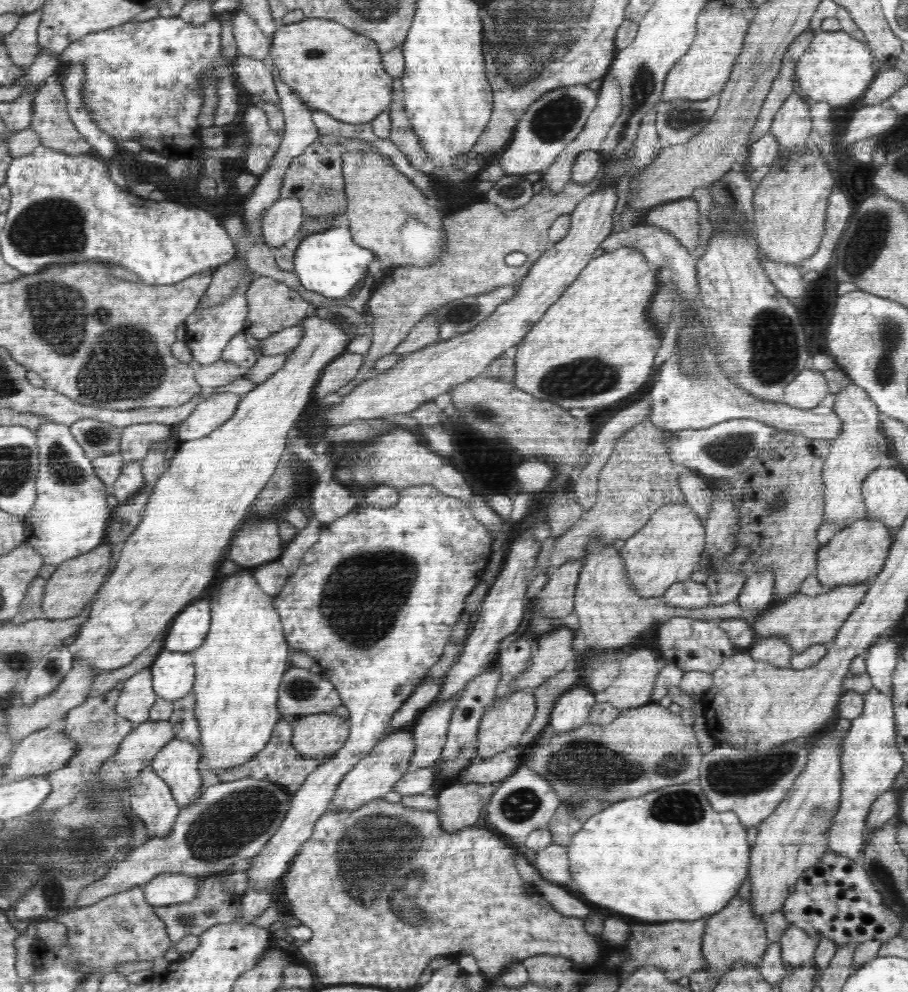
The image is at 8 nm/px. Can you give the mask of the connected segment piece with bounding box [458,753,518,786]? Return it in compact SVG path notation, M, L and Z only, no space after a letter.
M505 753L494 756L492 759L480 760L469 765L458 776L459 782L498 782L510 776L517 767L517 758L510 758Z

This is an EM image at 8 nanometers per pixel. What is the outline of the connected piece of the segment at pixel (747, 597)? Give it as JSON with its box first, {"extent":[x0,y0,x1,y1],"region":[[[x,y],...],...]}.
{"extent":[736,568,775,610],"region":[[[769,568],[766,572],[756,572],[754,576],[747,578],[736,600],[737,603],[744,610],[765,610],[767,604],[774,600],[774,581],[775,574]]]}

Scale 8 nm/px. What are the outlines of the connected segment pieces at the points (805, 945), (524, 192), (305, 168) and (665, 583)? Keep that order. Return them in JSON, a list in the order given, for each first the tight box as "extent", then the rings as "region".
[{"extent":[779,925,819,970],"region":[[[789,925],[779,943],[781,959],[788,968],[792,967],[794,970],[813,958],[819,941],[810,938],[803,930]]]},{"extent":[484,174,535,211],"region":[[[524,174],[504,175],[484,194],[484,200],[506,211],[517,210],[528,204],[535,195],[532,185]]]},{"extent":[278,135,377,217],"region":[[[326,135],[319,137],[302,153],[296,156],[284,172],[278,198],[297,198],[302,203],[304,217],[340,216],[347,212],[346,193],[343,177],[342,156],[346,152],[377,152],[372,143],[343,136]]]},{"extent":[619,502,705,598],"region":[[[684,502],[683,504],[666,504],[654,512],[648,522],[634,536],[625,540],[624,547],[619,551],[625,564],[625,574],[633,589],[642,598],[663,596],[663,594],[676,583],[688,581],[690,574],[697,570],[701,560],[702,551],[705,549],[705,525],[697,517],[692,507]]]}]

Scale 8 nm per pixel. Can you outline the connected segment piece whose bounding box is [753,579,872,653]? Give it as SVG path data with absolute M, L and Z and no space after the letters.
M872 579L862 581L862 584L844 584L814 597L806 596L801 592L794 594L782 605L776 606L769 612L764 611L763 614L754 618L755 642L760 642L762 638L768 638L768 636L781 636L794 653L804 652L813 644L829 645L845 620L862 602L870 583Z

